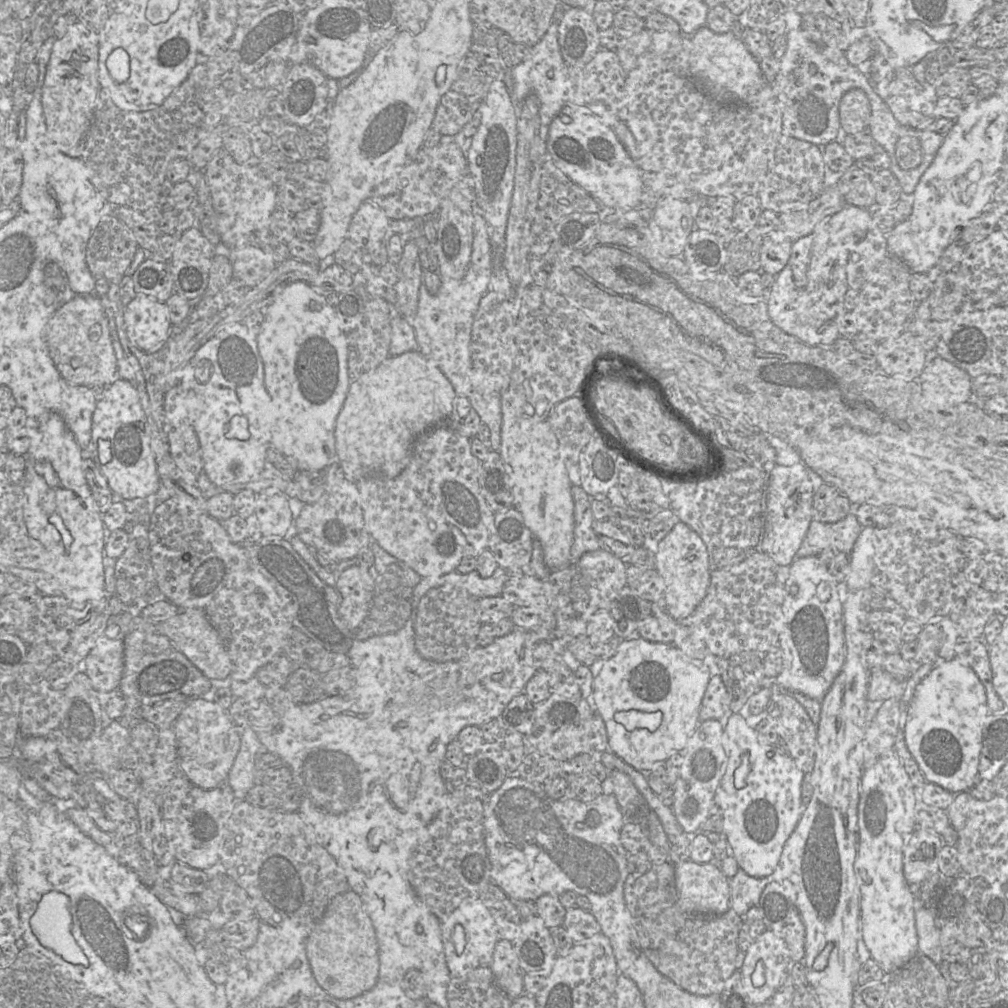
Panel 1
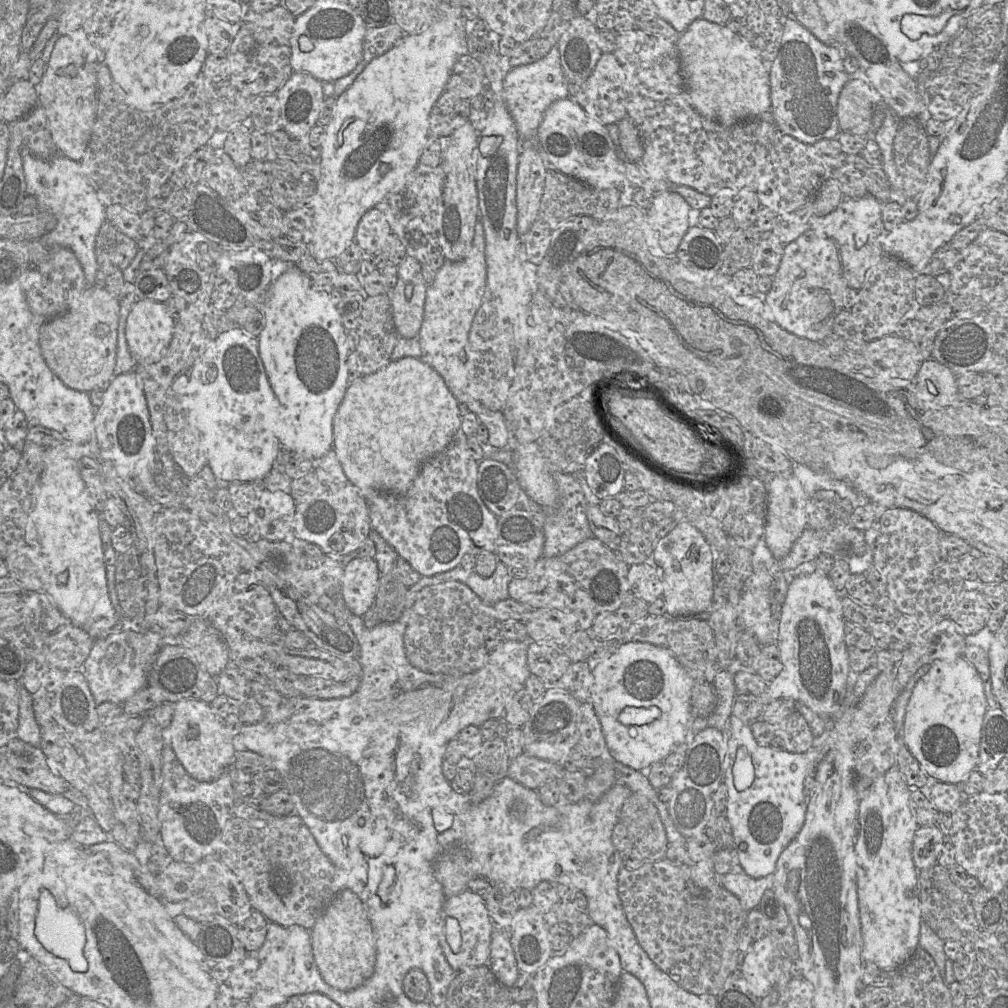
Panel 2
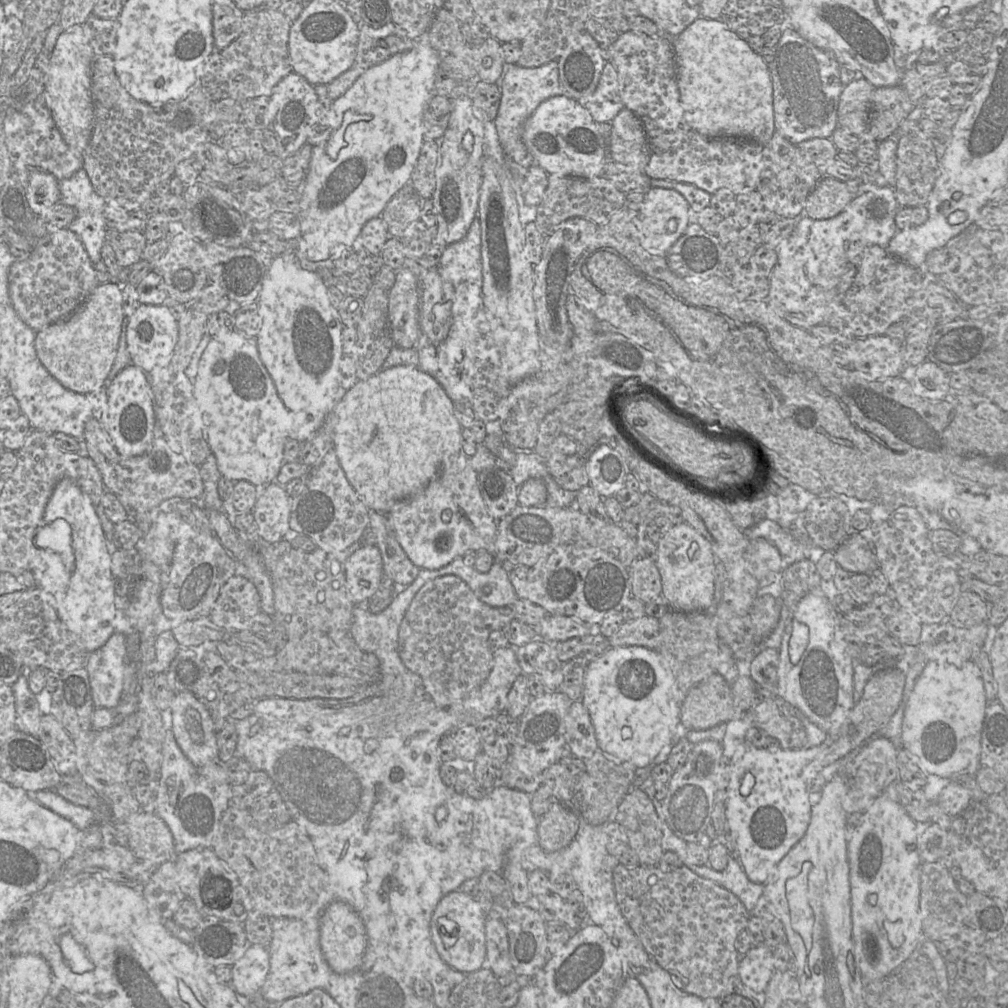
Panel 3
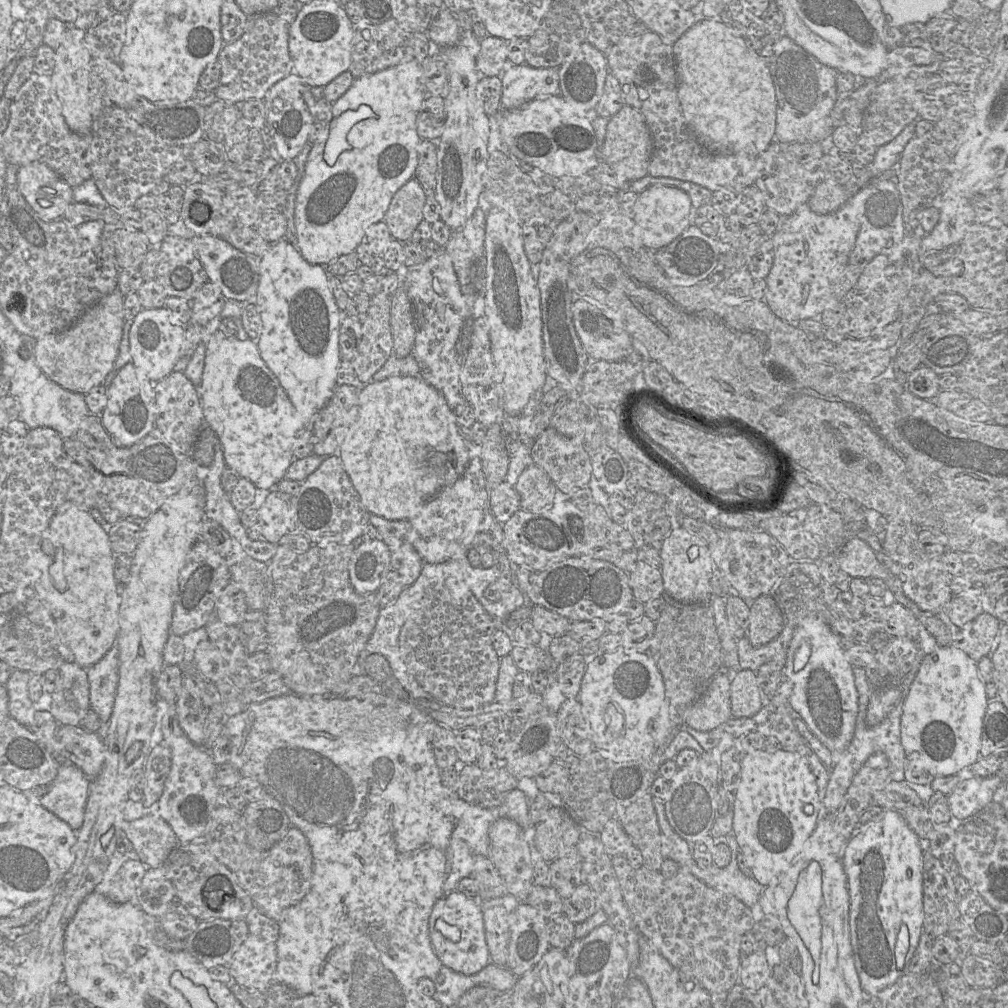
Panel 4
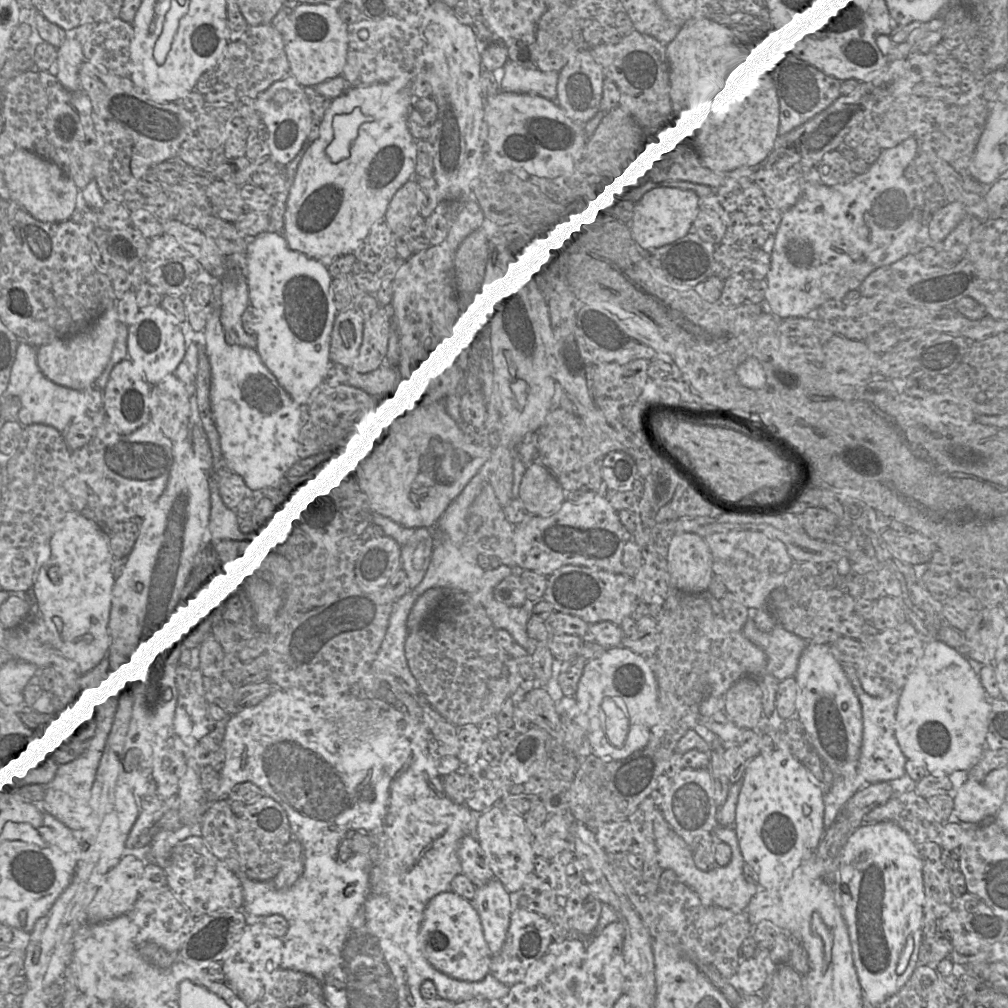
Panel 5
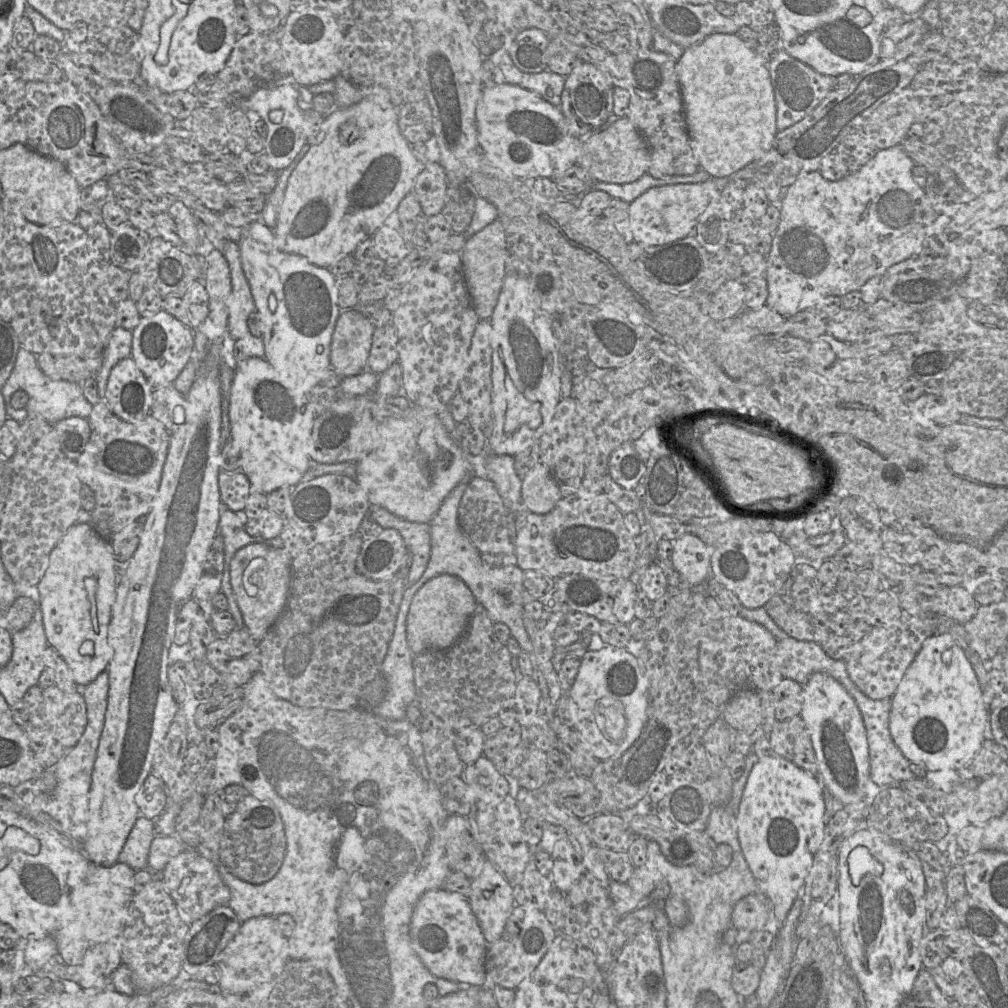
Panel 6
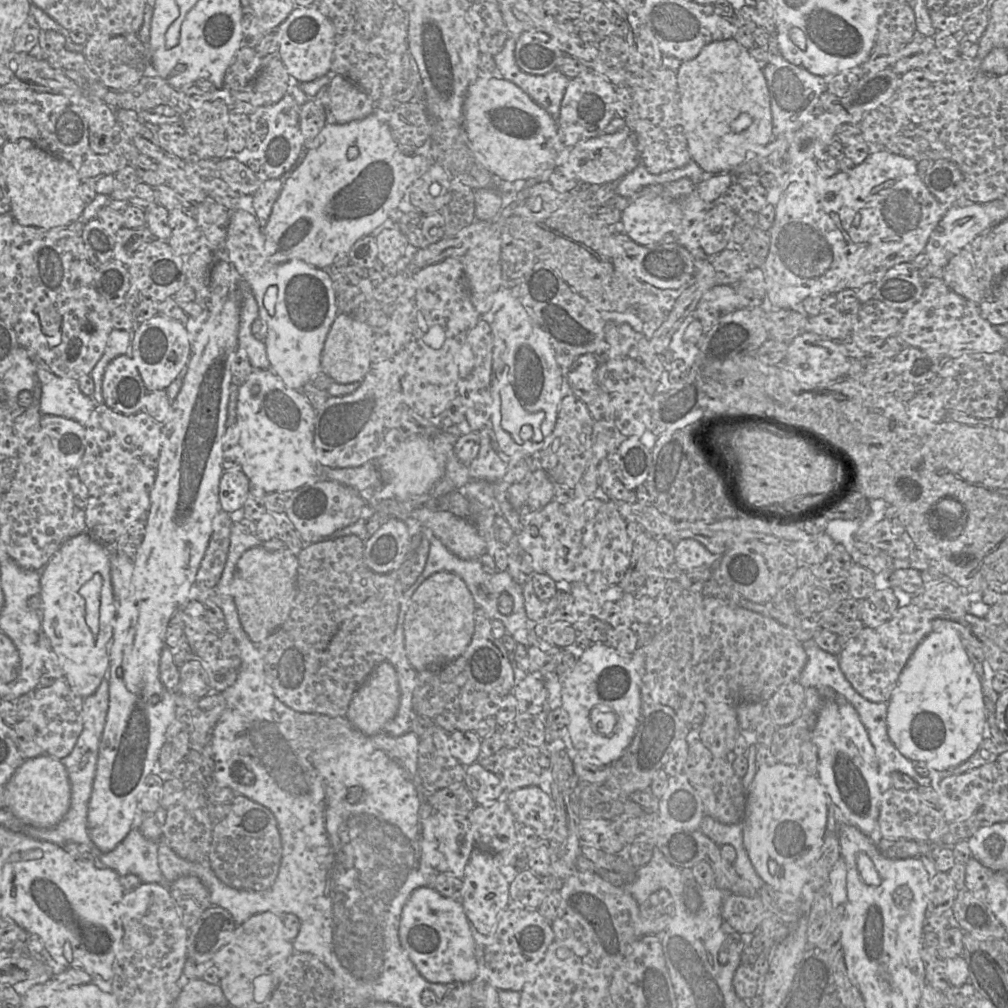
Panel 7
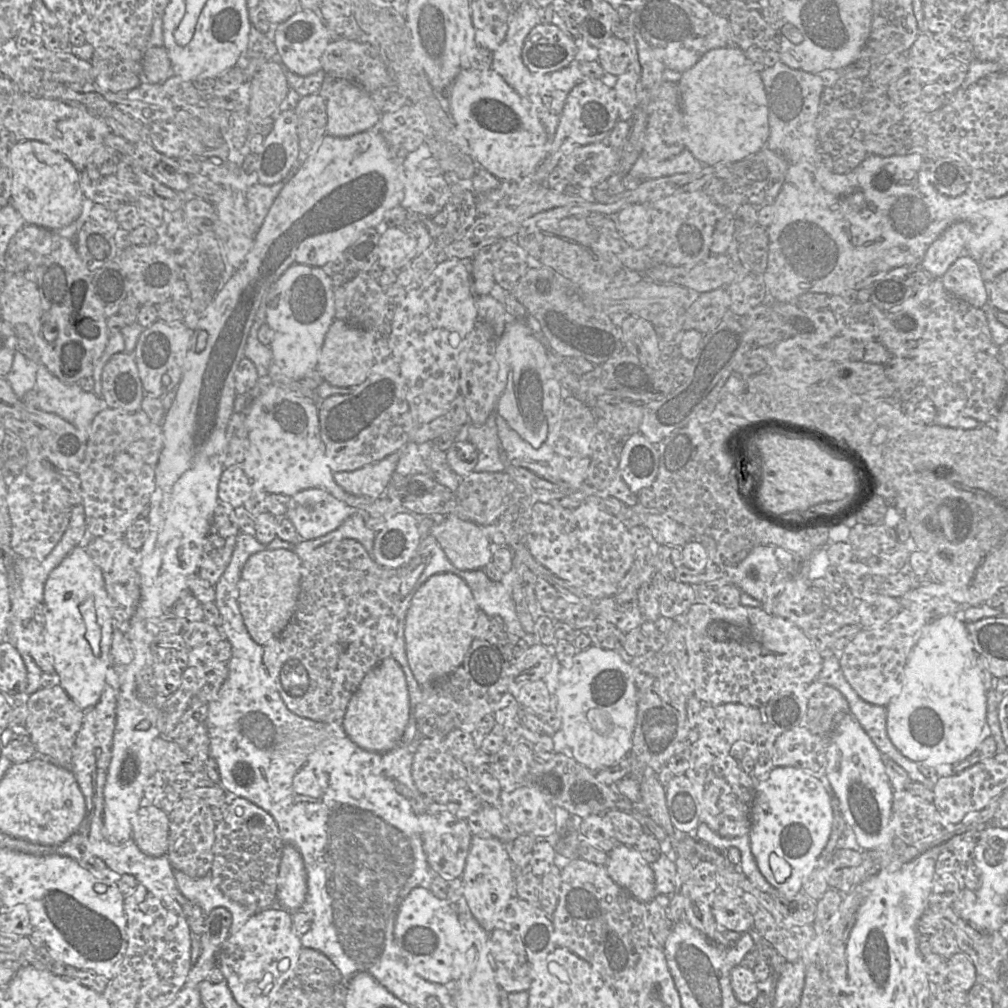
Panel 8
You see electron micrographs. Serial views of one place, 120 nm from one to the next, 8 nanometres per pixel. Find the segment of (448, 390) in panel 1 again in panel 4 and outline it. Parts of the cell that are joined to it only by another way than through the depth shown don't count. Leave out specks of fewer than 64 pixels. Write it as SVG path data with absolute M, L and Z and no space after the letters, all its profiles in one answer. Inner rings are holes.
M393 376L360 386L360 413L340 448L344 469L366 509L388 520L415 517L427 501L461 477L470 461L454 411L444 396L416 376Z

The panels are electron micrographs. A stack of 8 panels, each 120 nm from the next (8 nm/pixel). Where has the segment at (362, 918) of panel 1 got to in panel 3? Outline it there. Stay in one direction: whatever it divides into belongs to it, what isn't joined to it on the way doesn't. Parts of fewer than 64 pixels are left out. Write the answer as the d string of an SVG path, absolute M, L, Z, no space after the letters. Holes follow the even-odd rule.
M333 901L322 912L320 946L327 963L334 972L345 974L360 966L367 948L367 930L361 916L347 902Z

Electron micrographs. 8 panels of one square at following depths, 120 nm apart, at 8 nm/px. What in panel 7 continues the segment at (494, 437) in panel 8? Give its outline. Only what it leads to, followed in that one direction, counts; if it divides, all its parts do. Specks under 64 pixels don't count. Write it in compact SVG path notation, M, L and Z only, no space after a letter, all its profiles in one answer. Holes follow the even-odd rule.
M488 424L477 431L480 437L480 449L476 458L470 463L470 480L496 483L502 479L511 457L495 448L495 434Z

